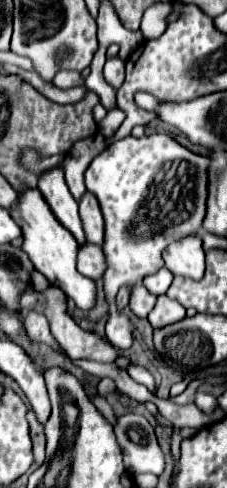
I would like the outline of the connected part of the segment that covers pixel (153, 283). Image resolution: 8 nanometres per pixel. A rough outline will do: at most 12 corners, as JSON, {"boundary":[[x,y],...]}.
{"boundary":[[167,268],[145,276],[145,286],[153,296],[161,296],[173,282]]}

